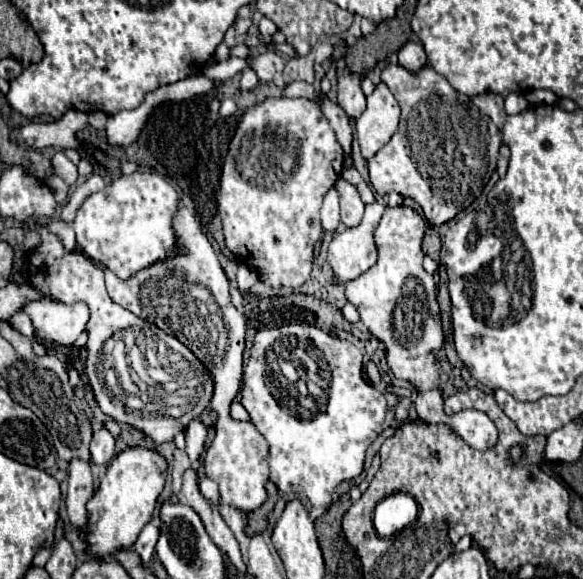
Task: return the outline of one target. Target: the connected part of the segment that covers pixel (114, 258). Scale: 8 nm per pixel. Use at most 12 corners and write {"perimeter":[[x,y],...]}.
{"perimeter":[[122,175],[74,219],[86,257],[118,279],[186,253],[180,195]]}

